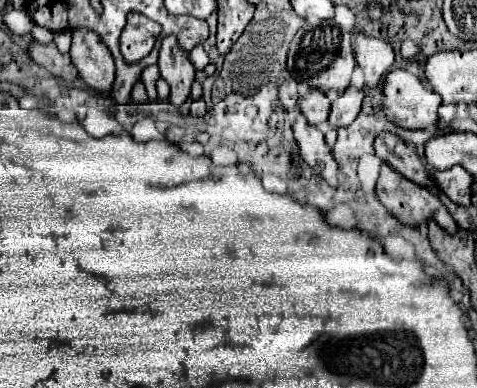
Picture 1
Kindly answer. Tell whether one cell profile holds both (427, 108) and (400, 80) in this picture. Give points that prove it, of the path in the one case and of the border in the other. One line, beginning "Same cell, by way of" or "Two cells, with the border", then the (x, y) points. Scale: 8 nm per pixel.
Same cell, by way of (418, 92)

